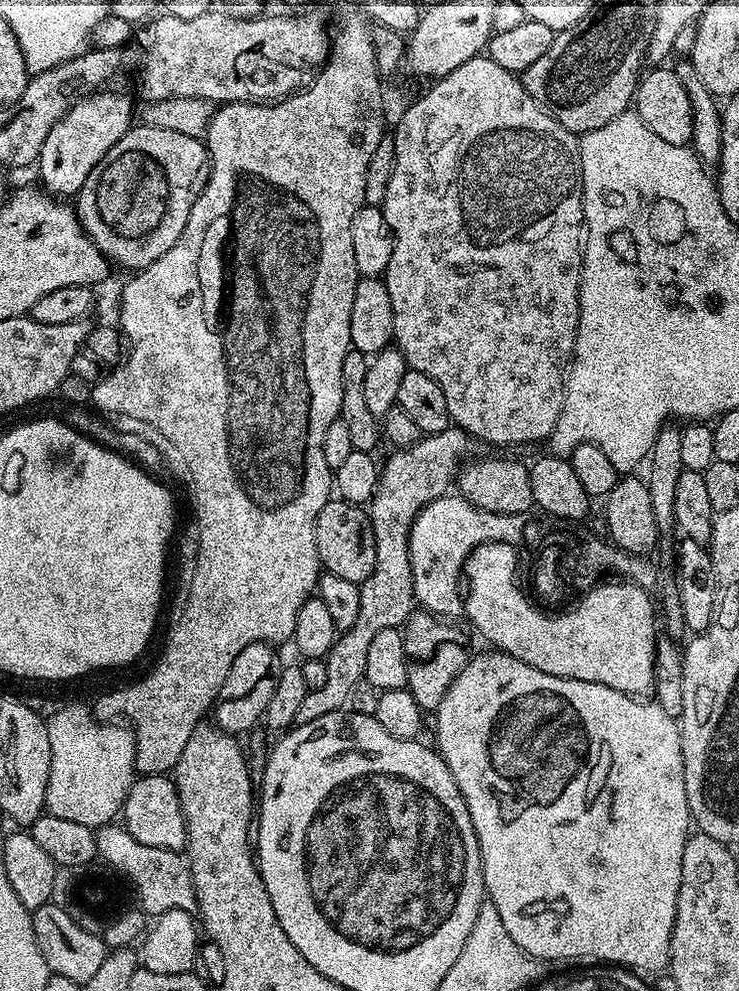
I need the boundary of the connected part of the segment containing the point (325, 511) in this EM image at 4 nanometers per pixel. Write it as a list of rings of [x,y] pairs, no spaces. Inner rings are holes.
[[[329,498],[326,506],[318,510],[318,518],[314,522],[314,546],[318,550],[321,569],[330,574],[338,574],[338,578],[346,578],[350,582],[361,585],[370,574],[374,574],[374,530],[372,519],[361,505],[352,504],[349,500]]]

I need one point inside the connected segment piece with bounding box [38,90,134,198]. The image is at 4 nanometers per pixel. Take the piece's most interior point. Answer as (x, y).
(80, 140)

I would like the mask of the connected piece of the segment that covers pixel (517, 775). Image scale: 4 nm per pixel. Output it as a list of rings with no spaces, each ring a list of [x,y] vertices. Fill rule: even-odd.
[[[487,651],[481,656],[473,655],[445,691],[441,704],[434,711],[434,744],[450,774],[454,774],[454,782],[458,782],[462,798],[466,798],[480,847],[484,891],[487,899],[498,909],[502,926],[506,926],[506,934],[518,942],[527,956],[541,962],[584,960],[589,956],[592,960],[605,960],[604,964],[608,966],[623,966],[641,973],[667,969],[670,964],[668,951],[678,906],[678,890],[682,882],[682,850],[690,835],[690,813],[686,802],[677,717],[673,713],[671,716],[666,709],[656,704],[647,704],[647,699],[628,696],[605,684],[542,674],[542,670],[534,670],[534,666],[518,662],[518,658],[508,652]]]

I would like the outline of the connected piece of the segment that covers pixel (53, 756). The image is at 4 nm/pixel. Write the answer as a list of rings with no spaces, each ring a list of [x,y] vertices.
[[[71,703],[46,723],[50,738],[50,778],[46,782],[44,799],[46,812],[93,830],[113,823],[121,815],[126,794],[138,776],[136,738],[131,727],[120,722],[101,722],[89,709],[87,712]]]

